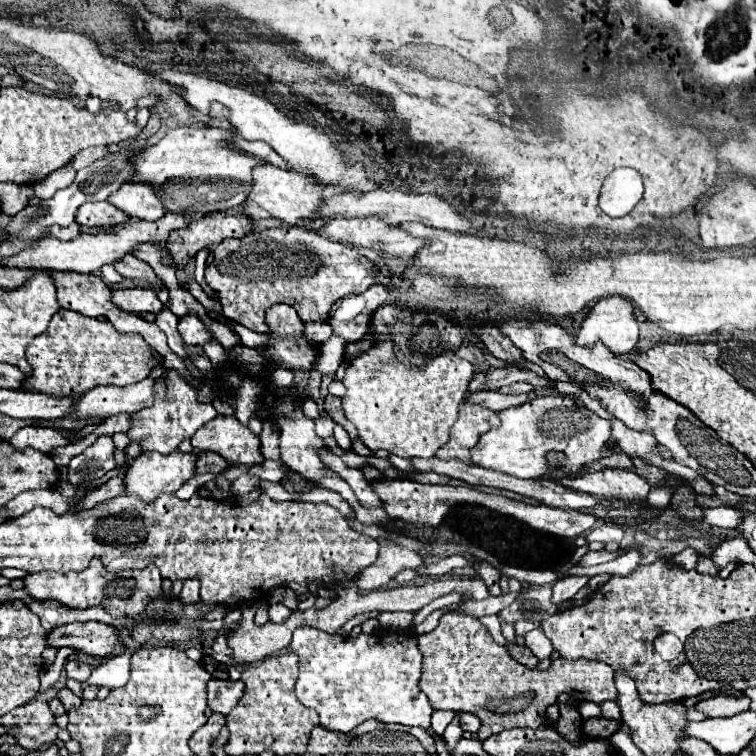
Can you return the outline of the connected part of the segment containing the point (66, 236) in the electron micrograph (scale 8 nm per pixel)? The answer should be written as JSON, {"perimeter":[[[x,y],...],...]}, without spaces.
{"perimeter":[[[72,223],[68,227],[50,227],[50,235],[58,237],[60,241],[72,241],[76,239],[76,235],[80,235],[80,229],[78,223]]]}

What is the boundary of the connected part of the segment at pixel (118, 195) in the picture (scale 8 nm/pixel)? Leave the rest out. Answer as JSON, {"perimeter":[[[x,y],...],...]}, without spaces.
{"perimeter":[[[124,183],[124,187],[108,197],[108,203],[124,211],[128,217],[142,221],[156,221],[166,213],[162,201],[146,183]]]}

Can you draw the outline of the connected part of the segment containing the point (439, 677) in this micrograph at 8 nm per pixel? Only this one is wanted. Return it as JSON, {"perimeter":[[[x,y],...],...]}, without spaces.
{"perimeter":[[[442,615],[438,627],[432,633],[418,635],[418,649],[424,655],[424,671],[420,677],[420,689],[426,693],[434,709],[468,711],[480,717],[482,727],[478,739],[486,739],[506,729],[530,727],[538,729],[544,723],[544,711],[556,703],[560,693],[570,693],[576,701],[602,703],[616,699],[614,671],[602,661],[552,661],[548,671],[528,669],[514,661],[506,647],[498,645],[488,629],[474,617],[466,615]]]}

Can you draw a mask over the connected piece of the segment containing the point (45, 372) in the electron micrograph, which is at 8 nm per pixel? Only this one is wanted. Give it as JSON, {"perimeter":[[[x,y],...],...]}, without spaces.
{"perimeter":[[[60,309],[48,329],[38,335],[26,359],[32,365],[32,375],[22,383],[22,391],[46,393],[52,397],[84,395],[98,385],[130,385],[148,377],[150,369],[160,365],[162,359],[152,347],[136,333],[120,333],[108,321],[84,317],[70,309]]]}

